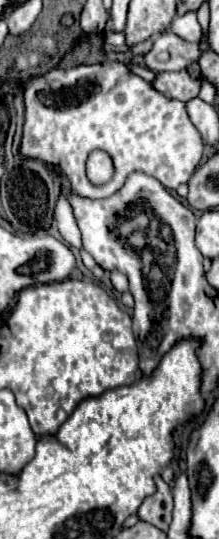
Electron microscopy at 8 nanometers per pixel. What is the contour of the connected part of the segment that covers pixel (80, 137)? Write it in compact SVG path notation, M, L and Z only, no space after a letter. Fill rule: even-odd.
M101 62L101 64L79 64L69 70L53 68L45 76L27 82L25 124L23 124L19 154L23 158L43 160L45 164L53 166L59 176L69 180L69 190L61 190L59 194L55 208L55 222L63 240L75 248L81 248L81 232L77 228L73 208L67 198L69 192L83 198L107 198L119 192L125 178L135 170L145 172L157 178L165 188L175 190L179 184L189 182L191 174L197 170L203 154L203 140L199 136L199 130L191 124L183 102L171 100L161 92L155 92L155 88L151 88L151 82L133 74L123 62ZM93 150L105 150L113 158L115 176L105 186L93 186L85 176L85 160Z

